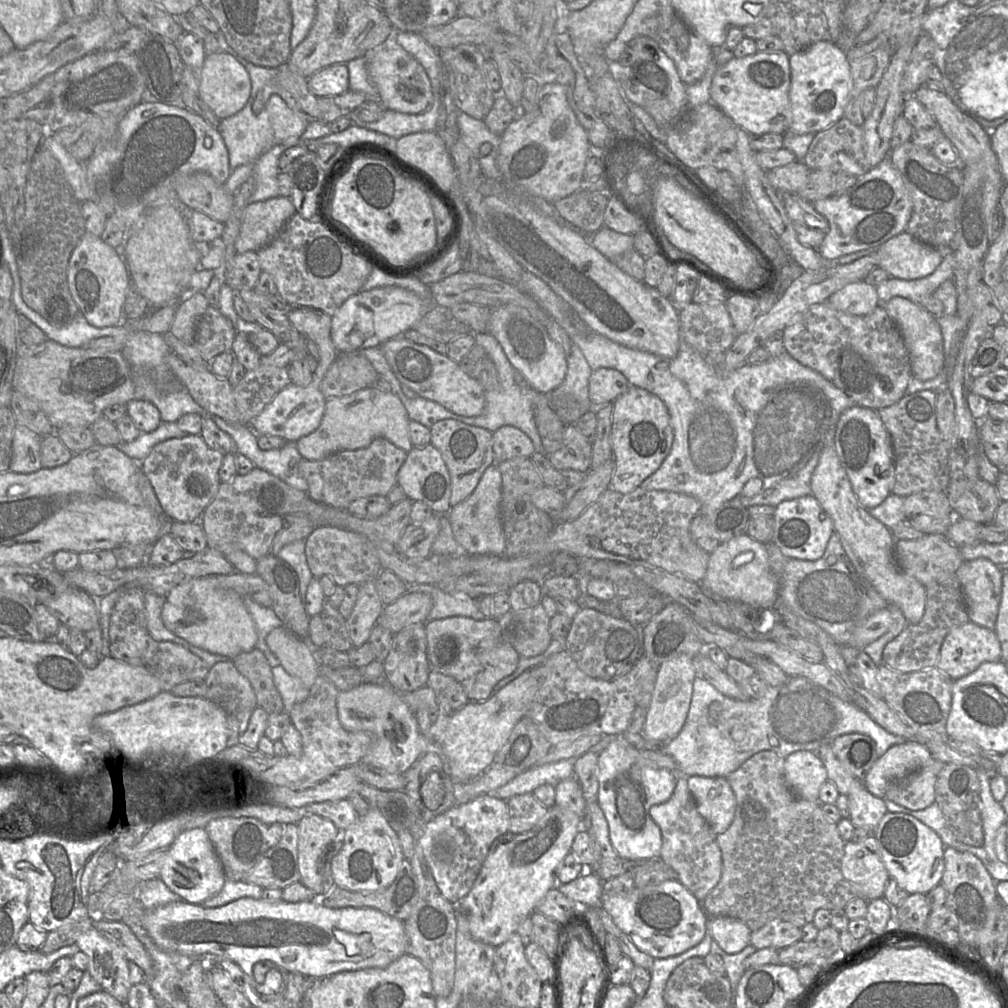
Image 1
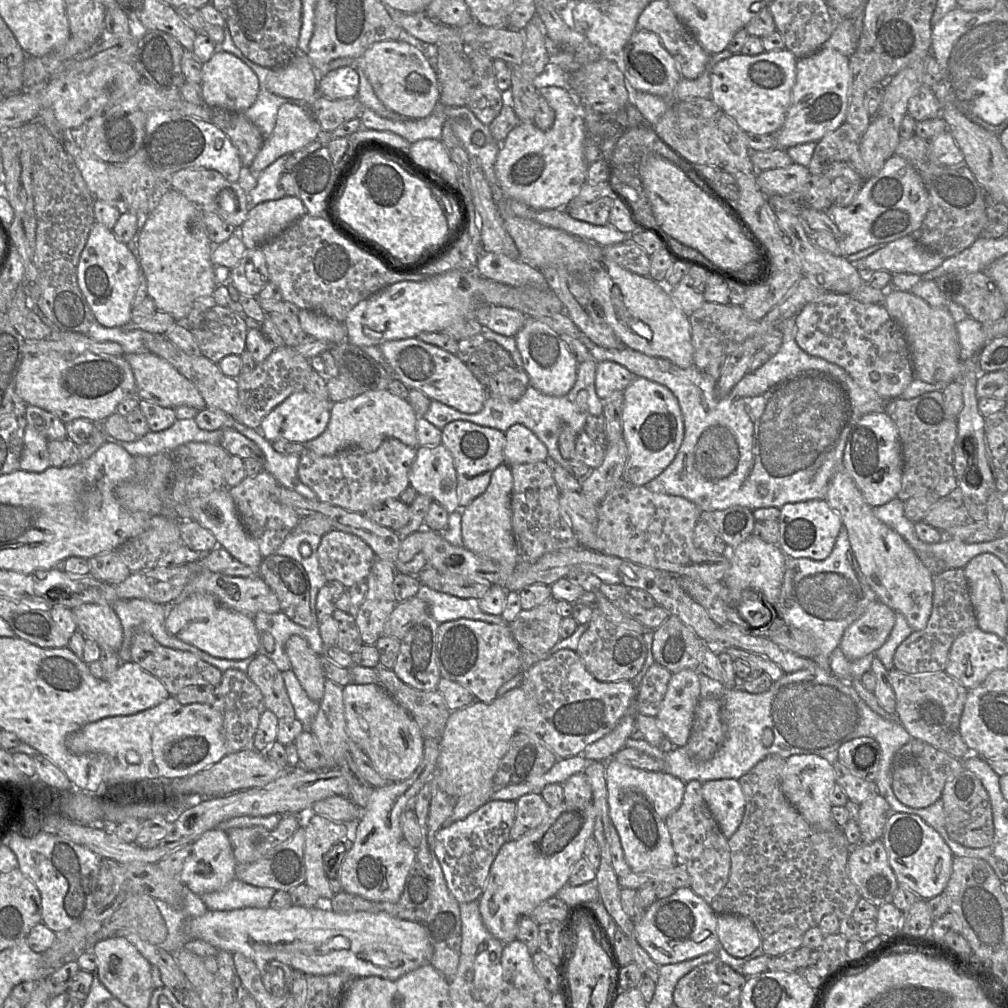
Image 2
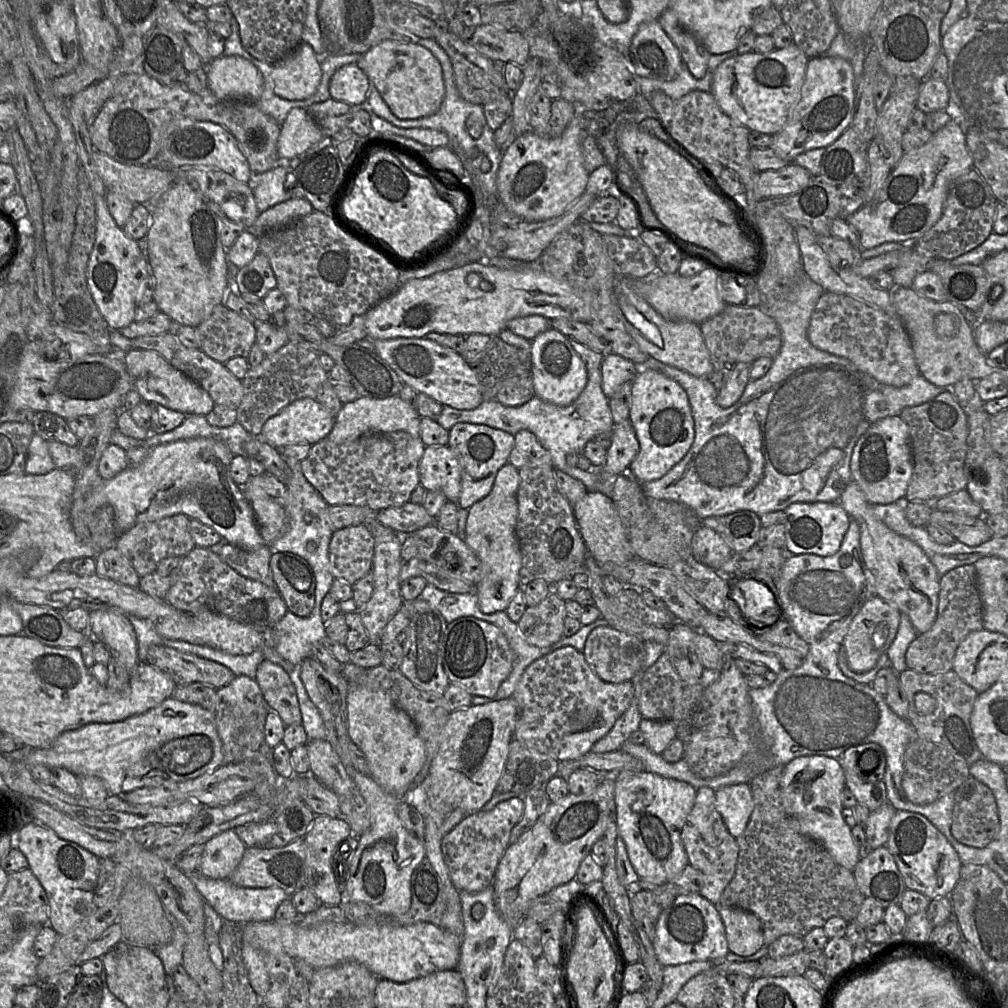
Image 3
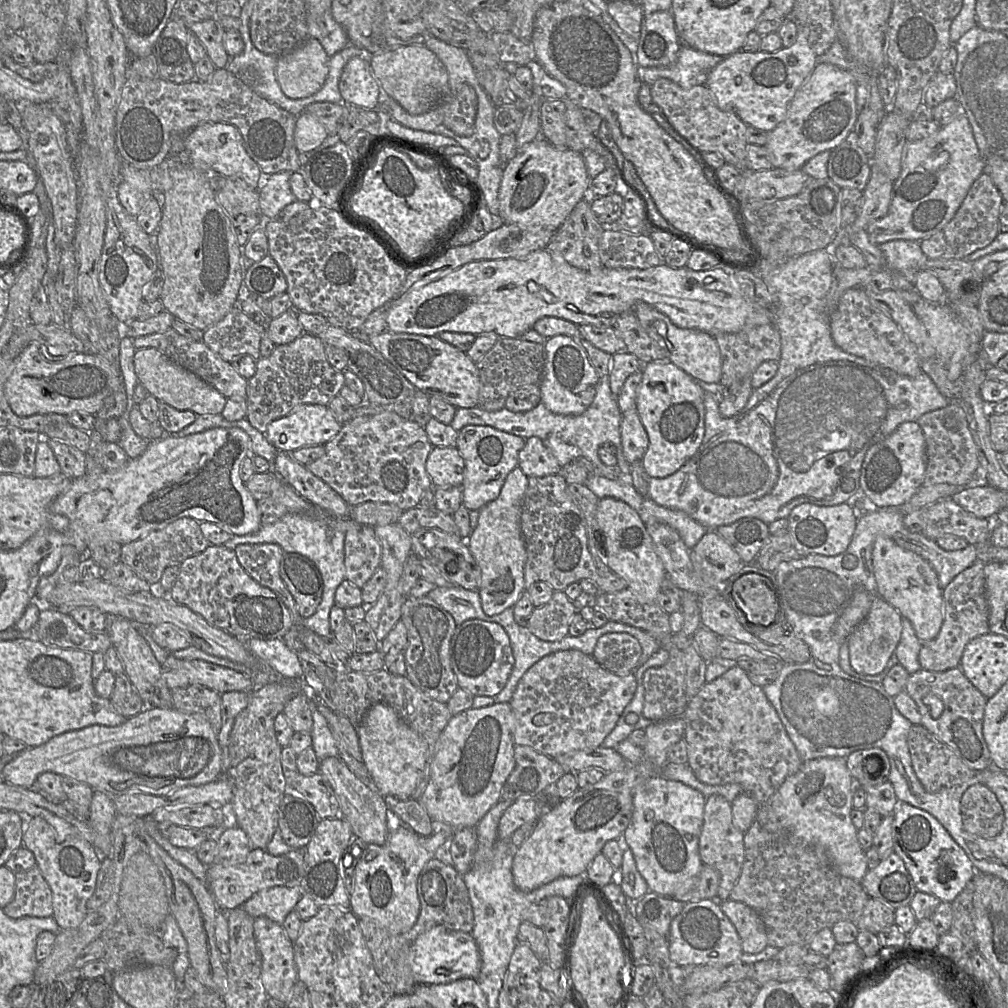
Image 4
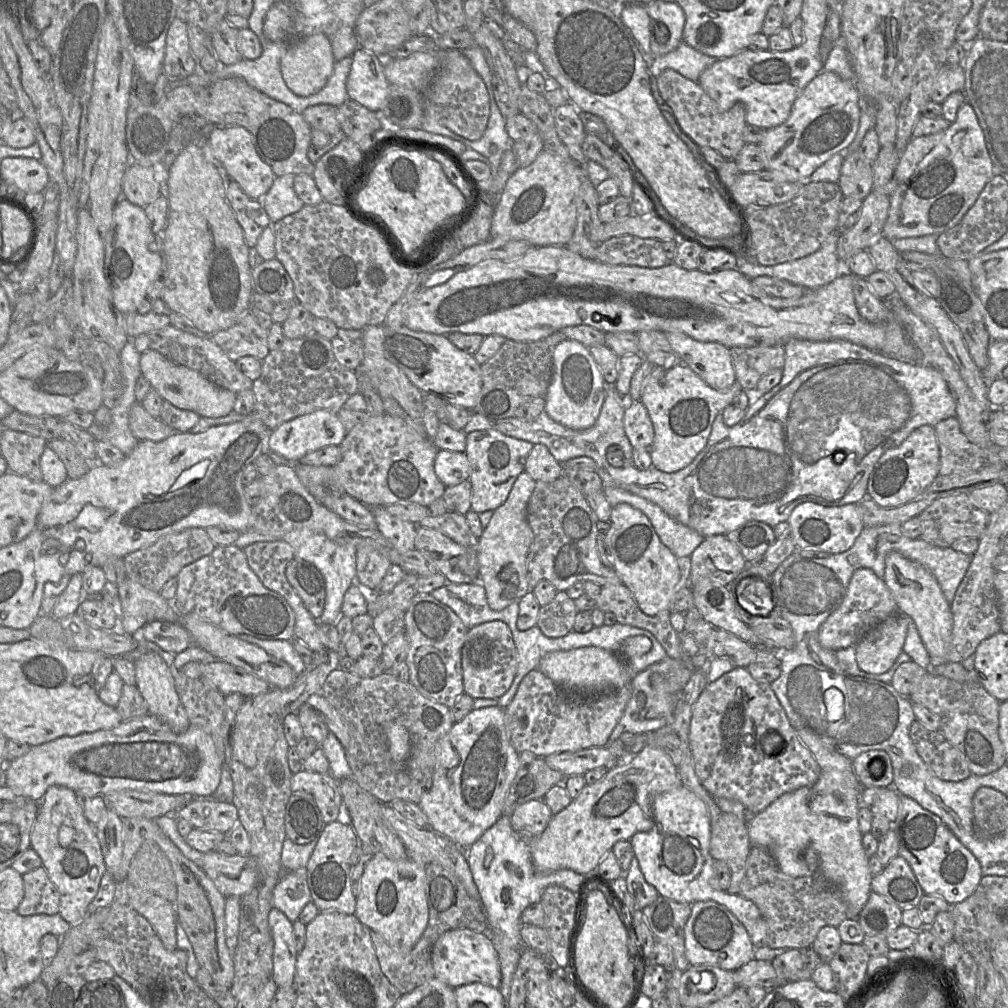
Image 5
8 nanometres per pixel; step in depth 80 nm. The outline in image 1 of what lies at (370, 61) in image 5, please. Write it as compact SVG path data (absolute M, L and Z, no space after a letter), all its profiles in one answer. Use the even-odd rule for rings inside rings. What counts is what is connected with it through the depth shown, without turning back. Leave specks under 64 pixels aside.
M345 64L325 67L307 78L310 92L317 97L336 96L349 89L349 72Z

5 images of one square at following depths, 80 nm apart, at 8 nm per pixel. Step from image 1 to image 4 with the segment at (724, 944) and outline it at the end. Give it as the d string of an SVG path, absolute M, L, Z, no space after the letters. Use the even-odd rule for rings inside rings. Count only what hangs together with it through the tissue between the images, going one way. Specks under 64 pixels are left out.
M730 899L720 902L720 908L734 925L743 953L756 954L768 945L765 926L752 908Z

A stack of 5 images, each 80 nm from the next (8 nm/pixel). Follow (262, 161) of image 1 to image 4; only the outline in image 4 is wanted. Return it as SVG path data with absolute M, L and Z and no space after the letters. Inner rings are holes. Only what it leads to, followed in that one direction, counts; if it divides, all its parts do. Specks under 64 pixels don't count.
M291 173L261 174L257 190L260 209L266 219L276 218L284 207L297 200L289 185Z

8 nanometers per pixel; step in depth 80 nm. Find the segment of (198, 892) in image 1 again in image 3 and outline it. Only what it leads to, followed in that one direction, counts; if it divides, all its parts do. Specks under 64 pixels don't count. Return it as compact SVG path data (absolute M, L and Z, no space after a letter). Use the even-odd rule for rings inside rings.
M233 829L224 831L204 844L197 870L207 878L227 880L241 862L246 849Z

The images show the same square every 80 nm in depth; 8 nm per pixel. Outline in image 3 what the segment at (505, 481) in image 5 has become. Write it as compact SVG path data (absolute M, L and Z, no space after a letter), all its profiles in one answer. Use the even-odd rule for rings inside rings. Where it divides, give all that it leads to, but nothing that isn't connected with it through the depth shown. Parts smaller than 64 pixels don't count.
M457 423L450 429L447 446L456 456L461 472L459 508L468 510L491 492L498 470L508 463L514 441L513 435L481 424Z

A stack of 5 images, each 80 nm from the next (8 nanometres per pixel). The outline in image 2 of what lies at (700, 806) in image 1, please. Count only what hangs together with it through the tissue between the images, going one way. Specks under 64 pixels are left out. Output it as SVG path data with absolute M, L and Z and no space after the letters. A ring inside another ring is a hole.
M720 779L703 782L701 793L721 832L727 839L731 838L745 812L745 797L739 781Z

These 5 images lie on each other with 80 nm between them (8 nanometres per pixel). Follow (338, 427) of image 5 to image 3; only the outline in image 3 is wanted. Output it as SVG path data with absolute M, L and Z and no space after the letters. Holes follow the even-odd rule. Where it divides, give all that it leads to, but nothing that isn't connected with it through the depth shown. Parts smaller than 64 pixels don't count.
M311 398L298 399L284 407L263 425L260 436L270 446L280 450L288 445L313 445L325 439L334 425L334 417Z

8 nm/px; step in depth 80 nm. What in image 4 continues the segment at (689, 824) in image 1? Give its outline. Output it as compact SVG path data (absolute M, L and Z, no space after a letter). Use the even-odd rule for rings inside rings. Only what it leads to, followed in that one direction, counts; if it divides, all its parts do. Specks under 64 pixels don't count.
M718 795L706 797L703 824L699 836L699 856L703 865L710 866L720 873L719 888L714 898L716 900L728 899L740 877L745 856L744 834L733 824L730 802Z

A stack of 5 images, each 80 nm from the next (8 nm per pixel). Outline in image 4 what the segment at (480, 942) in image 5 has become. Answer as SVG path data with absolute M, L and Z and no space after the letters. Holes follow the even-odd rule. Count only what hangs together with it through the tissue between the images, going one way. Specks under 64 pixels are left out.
M434 926L411 943L407 951L407 964L417 984L444 984L463 978L477 979L481 956L471 933Z

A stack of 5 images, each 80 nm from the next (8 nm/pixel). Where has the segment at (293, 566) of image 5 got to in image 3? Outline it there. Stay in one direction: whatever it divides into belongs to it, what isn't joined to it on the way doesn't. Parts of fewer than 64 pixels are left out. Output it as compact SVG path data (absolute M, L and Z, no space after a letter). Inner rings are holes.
M278 552L271 556L270 570L288 612L308 617L315 606L317 584L311 564L299 555Z

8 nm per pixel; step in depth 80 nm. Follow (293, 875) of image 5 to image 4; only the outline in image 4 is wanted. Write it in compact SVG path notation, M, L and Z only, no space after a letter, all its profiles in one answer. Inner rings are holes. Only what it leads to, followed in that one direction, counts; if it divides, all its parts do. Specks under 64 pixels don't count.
M274 886L256 893L245 901L241 908L255 919L267 917L282 924L303 894L305 893L301 886Z

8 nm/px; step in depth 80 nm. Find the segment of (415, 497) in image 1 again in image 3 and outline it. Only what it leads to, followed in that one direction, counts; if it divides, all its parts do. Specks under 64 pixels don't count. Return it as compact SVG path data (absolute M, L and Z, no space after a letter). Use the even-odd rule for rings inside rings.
M426 446L419 462L419 483L428 492L440 492L457 503L461 490L459 462L448 446Z

